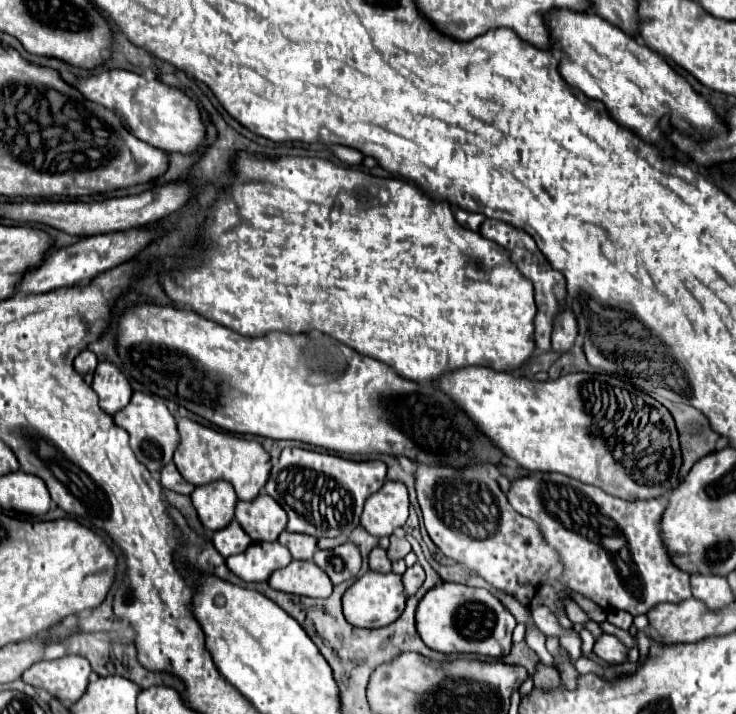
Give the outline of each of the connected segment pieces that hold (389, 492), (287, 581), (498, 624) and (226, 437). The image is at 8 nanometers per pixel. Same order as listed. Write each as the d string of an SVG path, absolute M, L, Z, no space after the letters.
M386 482L366 500L362 526L372 536L390 536L396 528L404 526L408 520L408 510L410 500L406 486L402 482Z
M292 560L286 568L276 570L268 584L274 590L308 596L308 598L328 598L332 594L332 582L318 566L312 562L296 562Z
M442 582L426 592L418 604L416 628L426 646L442 654L480 654L506 656L512 648L512 630L516 620L490 592L462 584Z
M190 418L178 420L178 432L180 432L180 446L174 452L174 464L178 472L194 486L210 484L216 480L226 480L234 486L238 500L254 500L270 474L270 456L268 452L256 442L246 440L228 432L220 432L208 426L202 426Z

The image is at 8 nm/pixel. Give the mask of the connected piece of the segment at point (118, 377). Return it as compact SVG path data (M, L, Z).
M112 362L98 364L98 368L94 372L92 388L100 398L100 408L108 414L116 414L118 410L126 408L132 398L130 382L120 372L120 368L114 366Z

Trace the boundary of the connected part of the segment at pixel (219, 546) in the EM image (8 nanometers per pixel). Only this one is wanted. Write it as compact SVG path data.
M232 520L226 528L214 532L212 542L214 542L216 550L218 550L224 558L228 558L228 556L232 556L232 554L240 554L240 552L244 552L244 550L252 544L250 536L242 530L242 526L240 526L236 520Z

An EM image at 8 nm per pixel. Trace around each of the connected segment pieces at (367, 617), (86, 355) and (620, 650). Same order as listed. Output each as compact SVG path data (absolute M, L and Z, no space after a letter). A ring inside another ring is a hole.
M366 572L362 578L358 578L344 594L342 604L344 604L344 618L358 628L382 628L394 622L402 610L404 610L406 594L402 586L402 576L390 572L390 574L376 574L376 572Z
M82 350L76 360L74 360L74 368L80 372L80 374L88 374L88 372L94 372L98 360L96 360L96 354L90 352L90 350Z
M602 634L594 644L594 652L610 664L624 664L628 660L628 648L612 634Z

